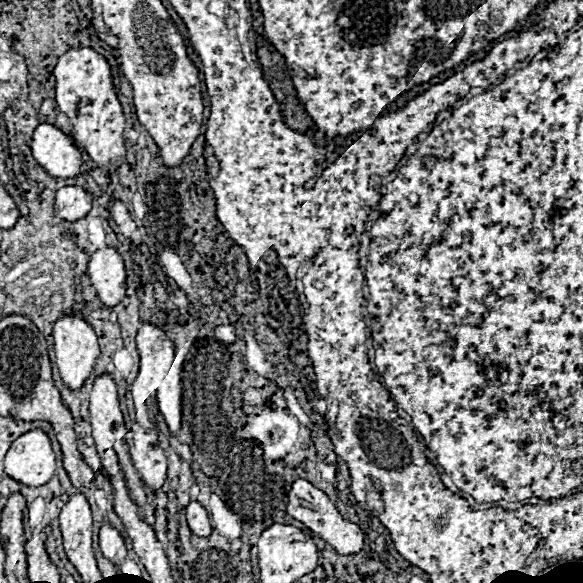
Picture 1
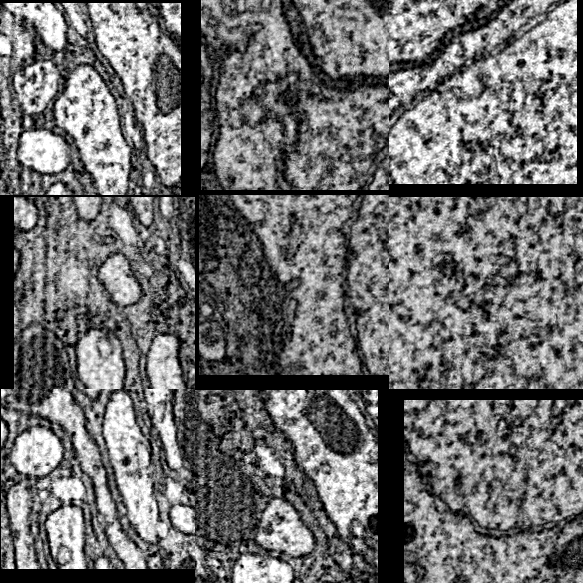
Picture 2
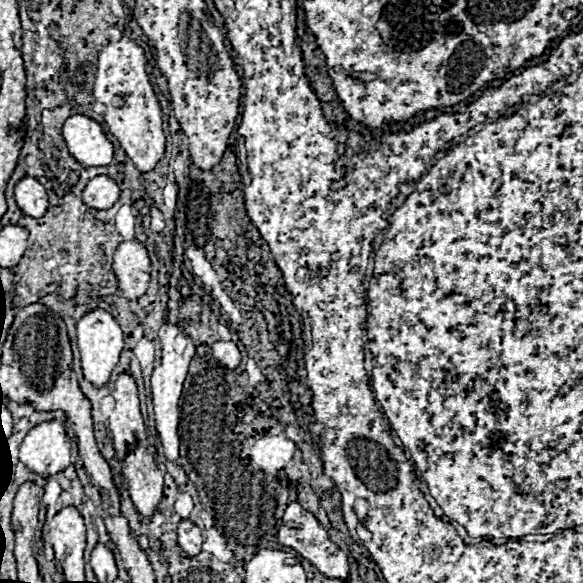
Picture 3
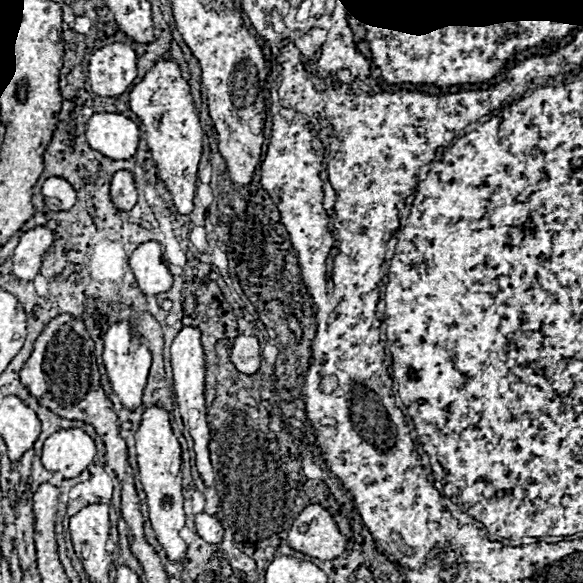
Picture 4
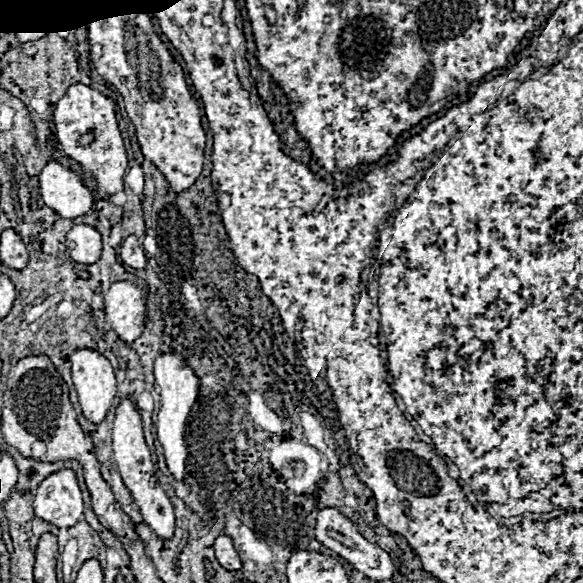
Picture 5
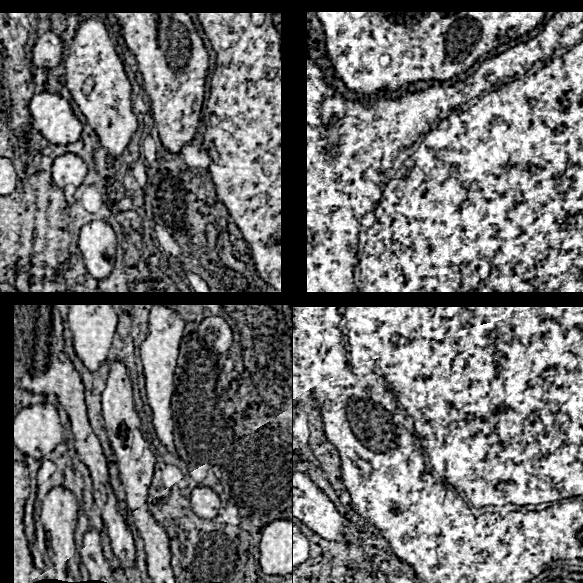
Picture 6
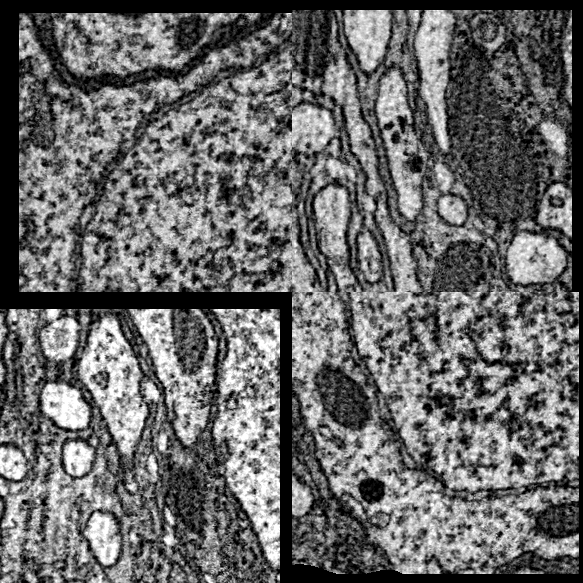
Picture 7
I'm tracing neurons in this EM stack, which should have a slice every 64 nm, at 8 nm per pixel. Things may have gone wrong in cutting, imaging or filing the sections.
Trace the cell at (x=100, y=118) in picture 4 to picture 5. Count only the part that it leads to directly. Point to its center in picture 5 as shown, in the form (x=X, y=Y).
(x=63, y=190)

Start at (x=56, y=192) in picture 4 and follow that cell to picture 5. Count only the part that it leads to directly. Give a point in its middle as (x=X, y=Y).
(x=13, y=251)

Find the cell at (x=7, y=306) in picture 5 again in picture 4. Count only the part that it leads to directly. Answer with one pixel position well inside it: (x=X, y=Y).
(x=30, y=251)

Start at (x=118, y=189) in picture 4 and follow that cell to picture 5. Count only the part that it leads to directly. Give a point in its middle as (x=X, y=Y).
(x=84, y=241)

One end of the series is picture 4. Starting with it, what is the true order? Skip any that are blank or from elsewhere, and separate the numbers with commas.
4, 2, 7, 6, 3, 1, 5

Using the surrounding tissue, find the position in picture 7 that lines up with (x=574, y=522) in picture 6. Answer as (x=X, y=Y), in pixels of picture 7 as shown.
(x=549, y=507)

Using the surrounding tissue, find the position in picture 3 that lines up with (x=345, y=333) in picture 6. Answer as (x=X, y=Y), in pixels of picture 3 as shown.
(x=364, y=353)

